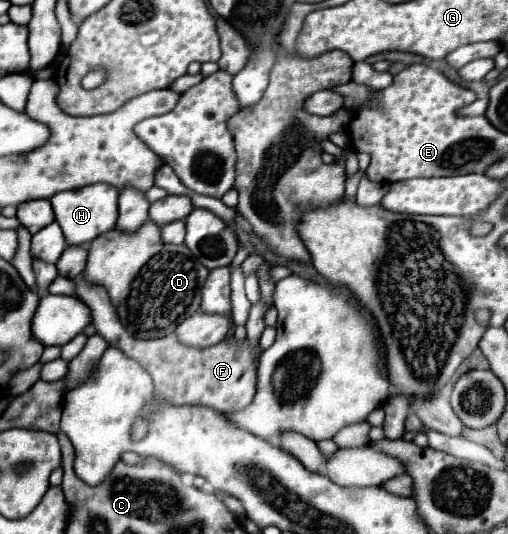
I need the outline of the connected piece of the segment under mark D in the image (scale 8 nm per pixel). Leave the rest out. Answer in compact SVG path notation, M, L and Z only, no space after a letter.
M145 223L137 235L121 235L113 229L109 235L101 235L97 243L89 243L89 257L83 271L83 279L107 289L113 307L125 329L135 339L161 339L171 335L179 323L189 315L197 313L201 303L201 285L205 283L209 269L205 269L199 259L185 245L167 245L159 237L159 227L155 223Z

